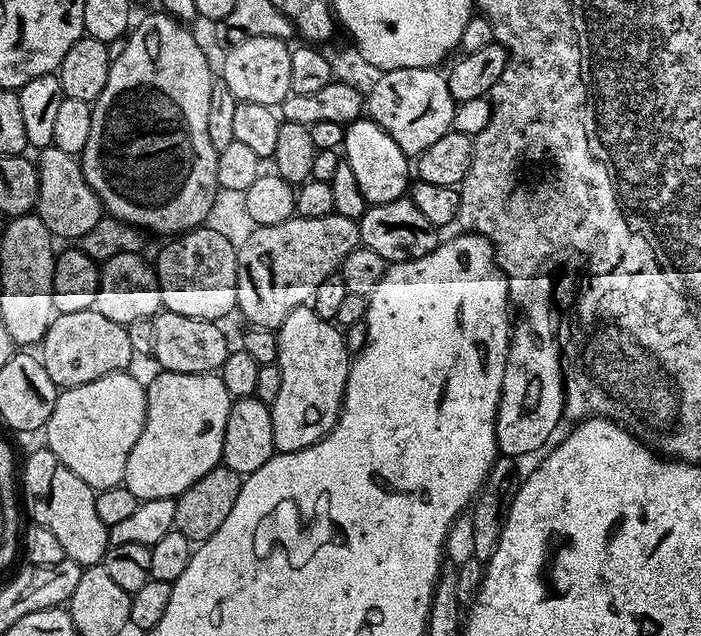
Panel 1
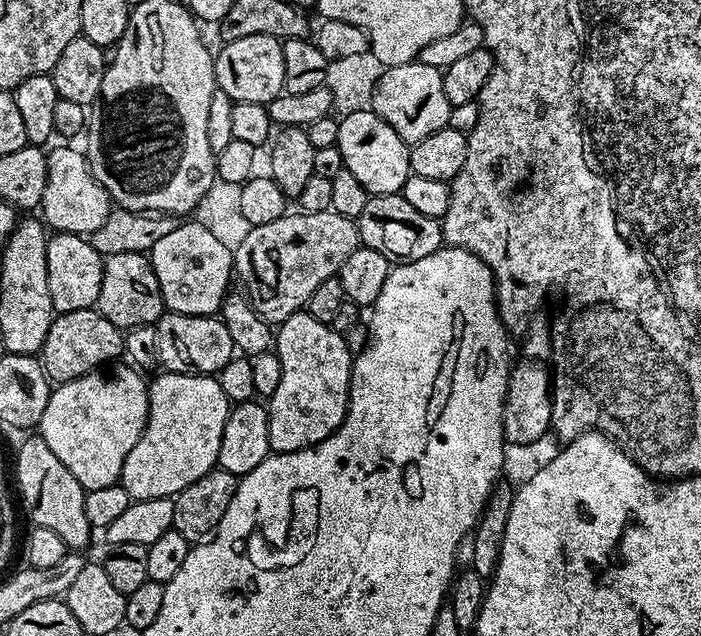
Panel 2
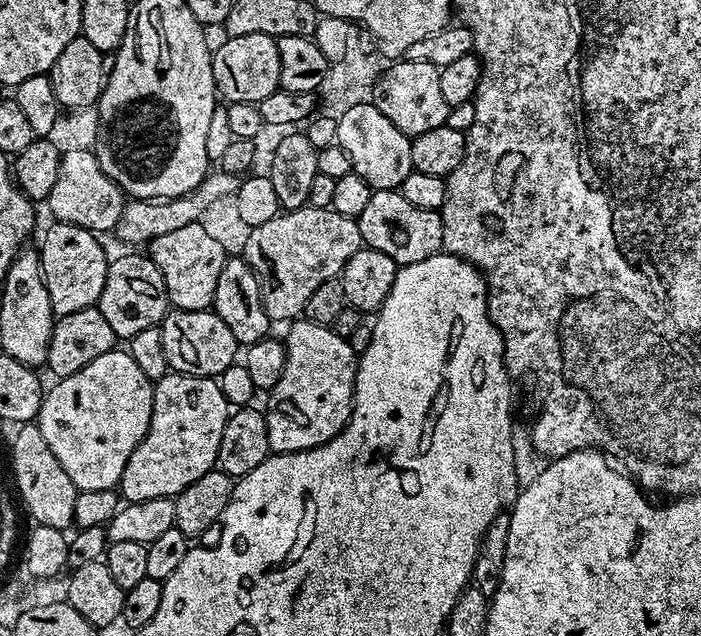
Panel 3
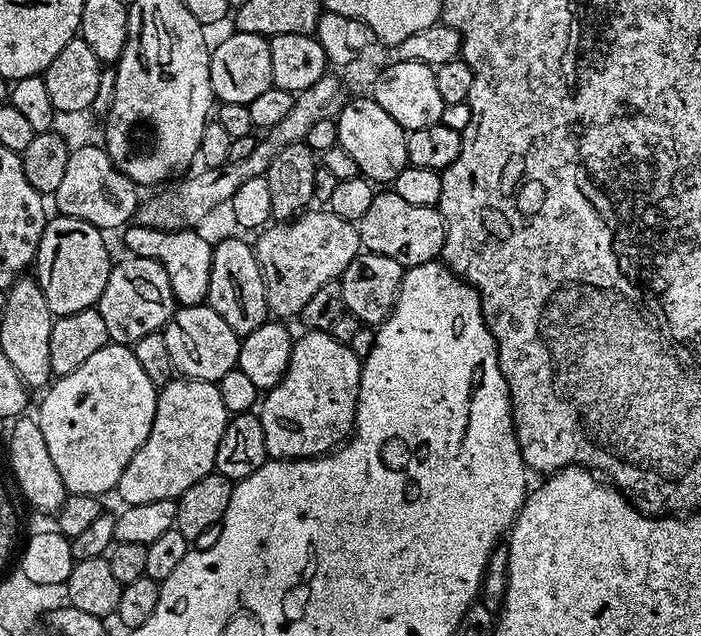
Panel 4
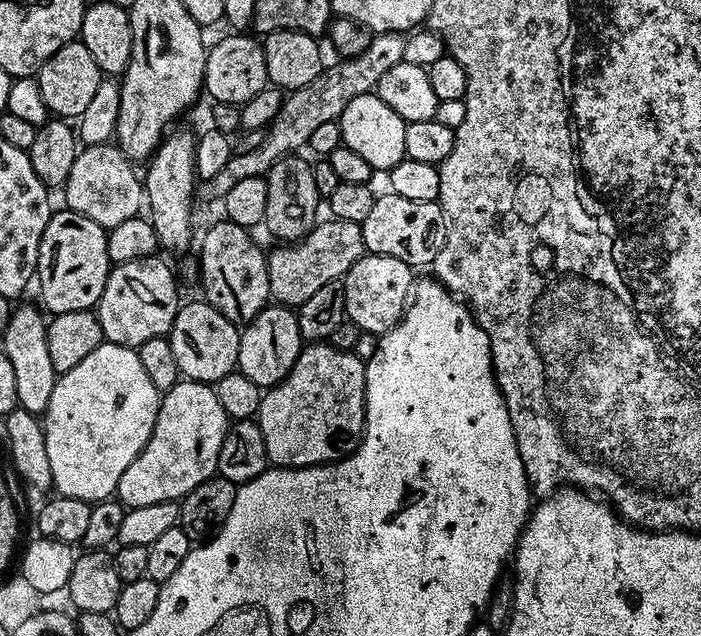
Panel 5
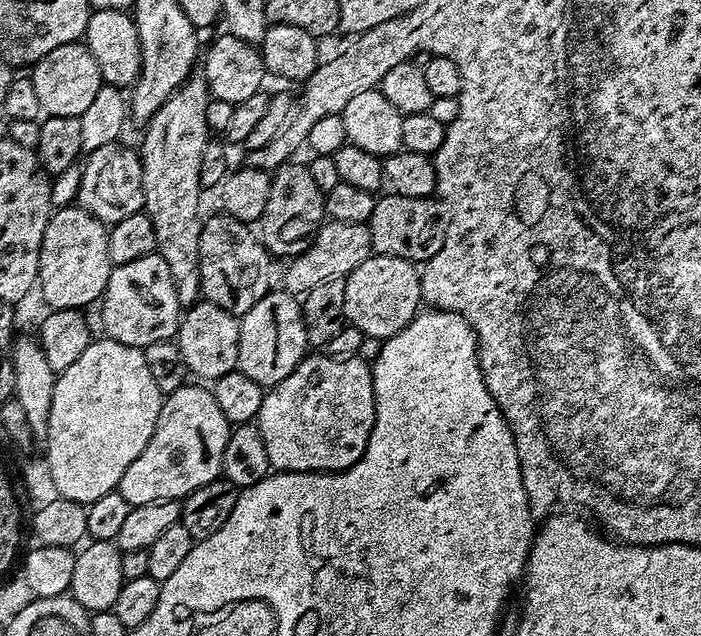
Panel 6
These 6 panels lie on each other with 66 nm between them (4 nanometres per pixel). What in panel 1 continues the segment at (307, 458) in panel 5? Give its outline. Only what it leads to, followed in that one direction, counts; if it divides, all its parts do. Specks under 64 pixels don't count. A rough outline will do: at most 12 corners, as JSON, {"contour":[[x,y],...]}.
{"contour":[[311,307],[276,332],[276,452],[336,425],[350,352]]}

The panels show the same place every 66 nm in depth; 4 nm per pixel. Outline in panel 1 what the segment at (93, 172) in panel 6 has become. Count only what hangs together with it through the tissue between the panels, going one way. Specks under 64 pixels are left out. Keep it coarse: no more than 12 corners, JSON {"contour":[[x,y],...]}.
{"contour":[[39,149],[35,215],[64,242],[102,215],[79,159]]}

